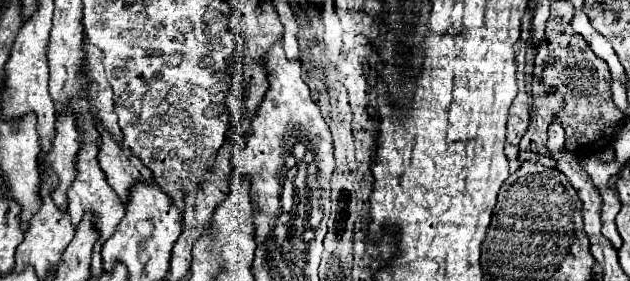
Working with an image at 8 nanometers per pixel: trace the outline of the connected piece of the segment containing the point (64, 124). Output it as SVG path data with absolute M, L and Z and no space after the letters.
M67 110L57 114L55 130L57 130L57 134L53 140L53 148L45 156L45 162L59 176L59 184L53 192L53 200L63 210L63 208L67 208L67 194L65 192L77 174L75 172L75 156L79 150L79 142L77 142L79 134L75 130L73 116Z

